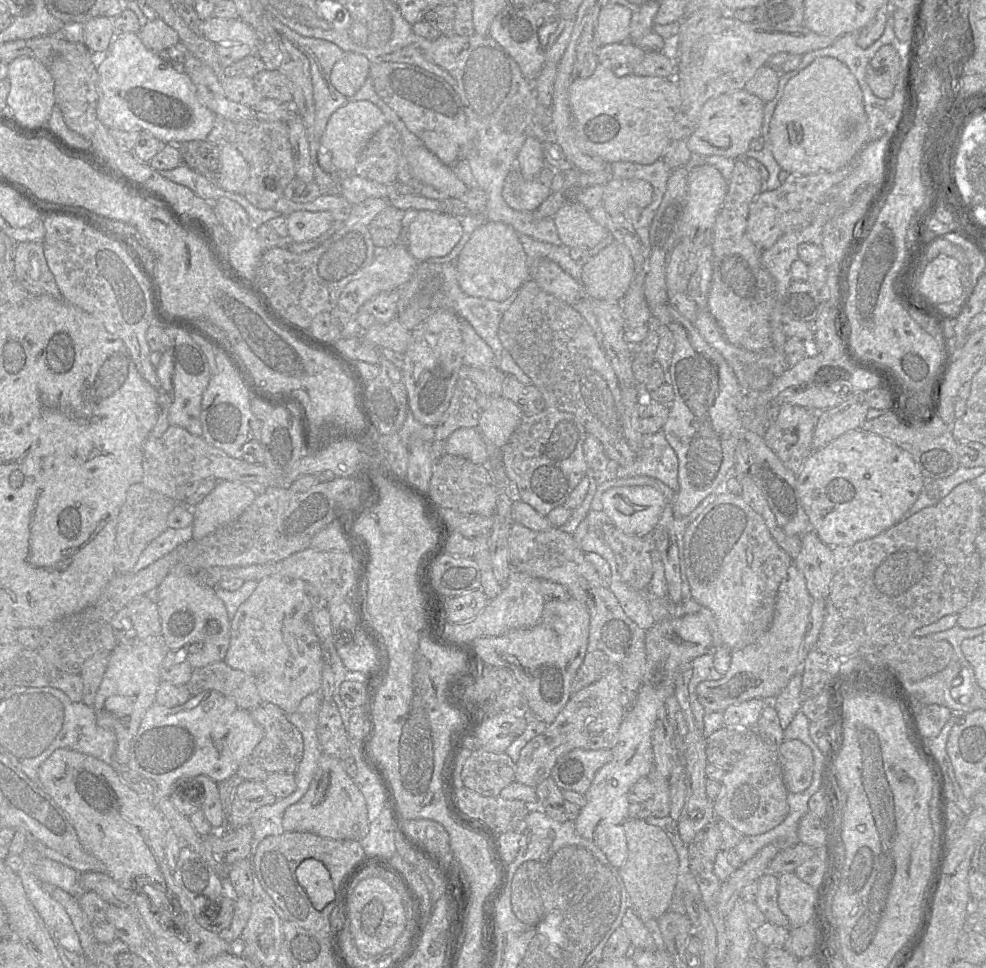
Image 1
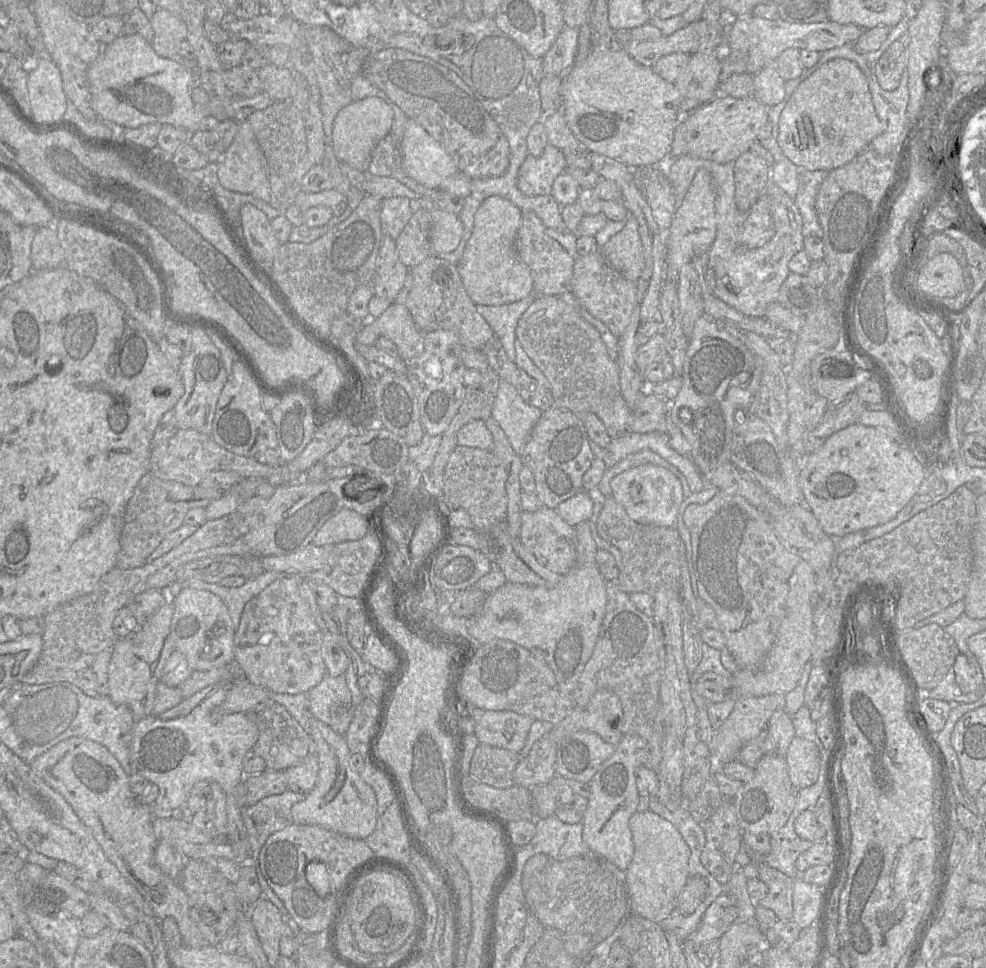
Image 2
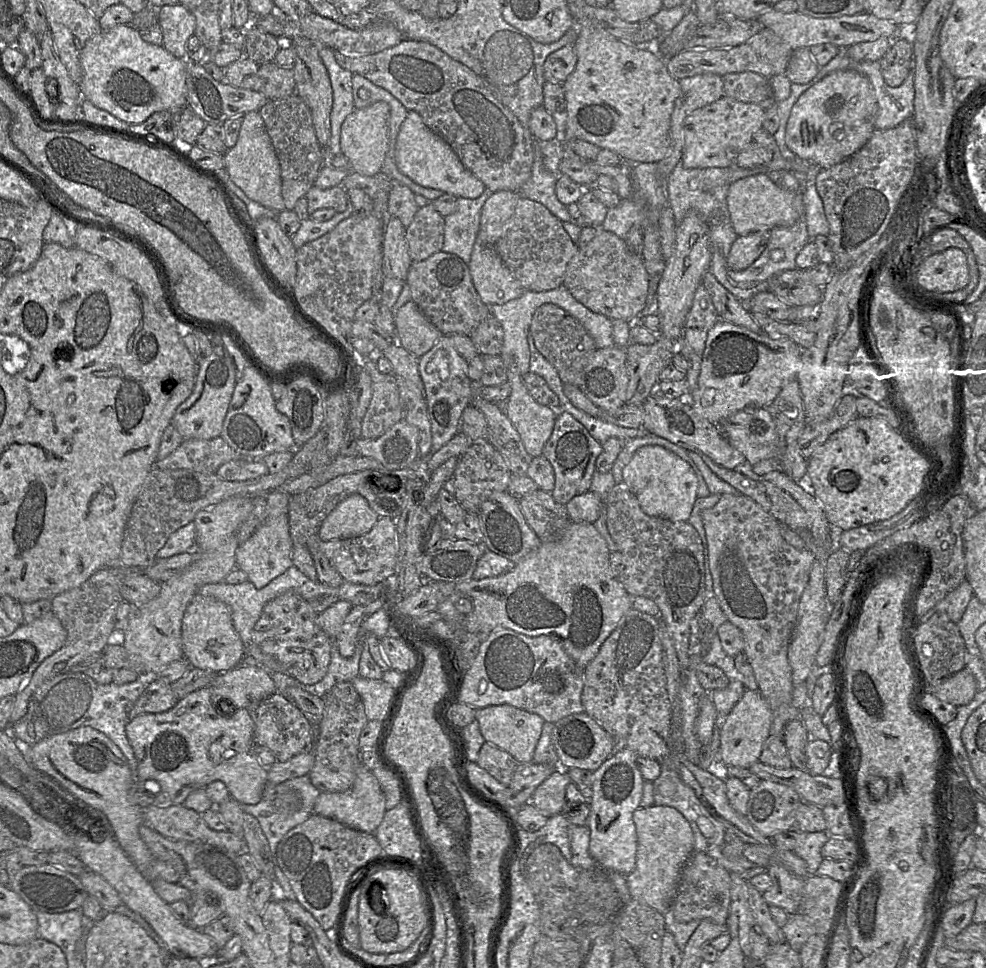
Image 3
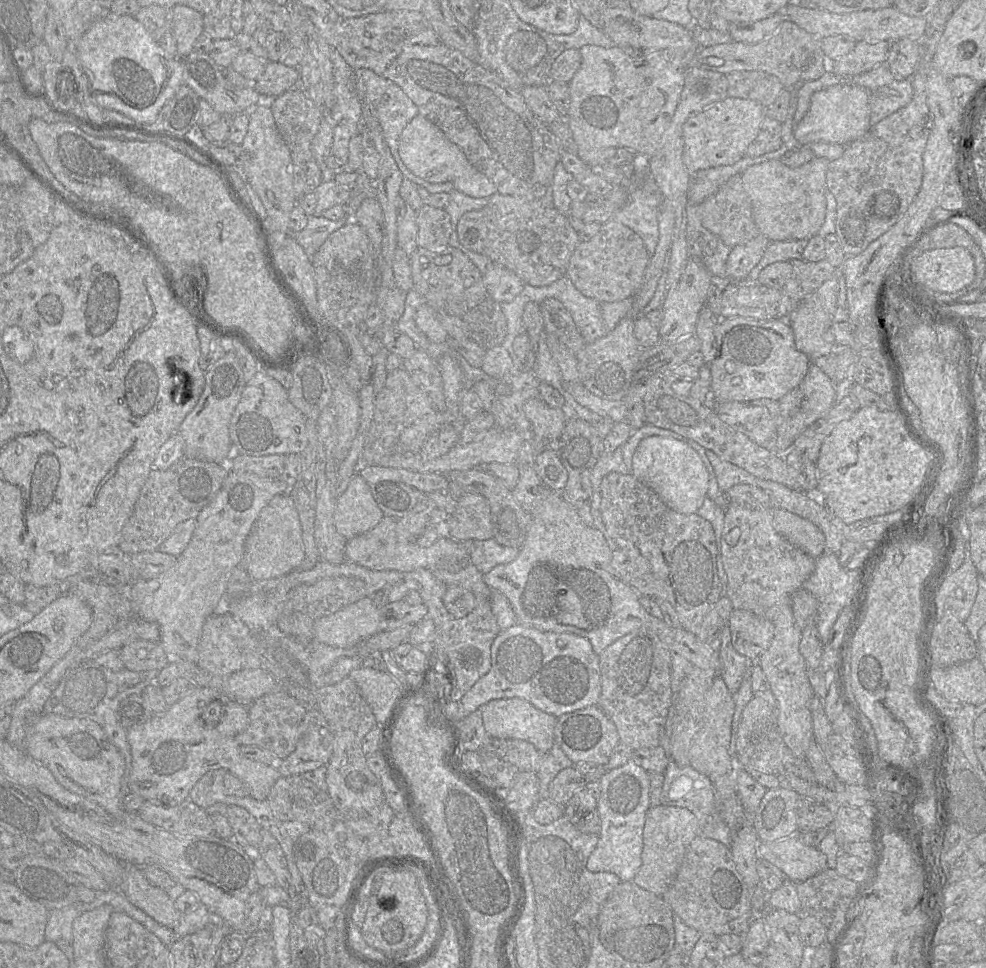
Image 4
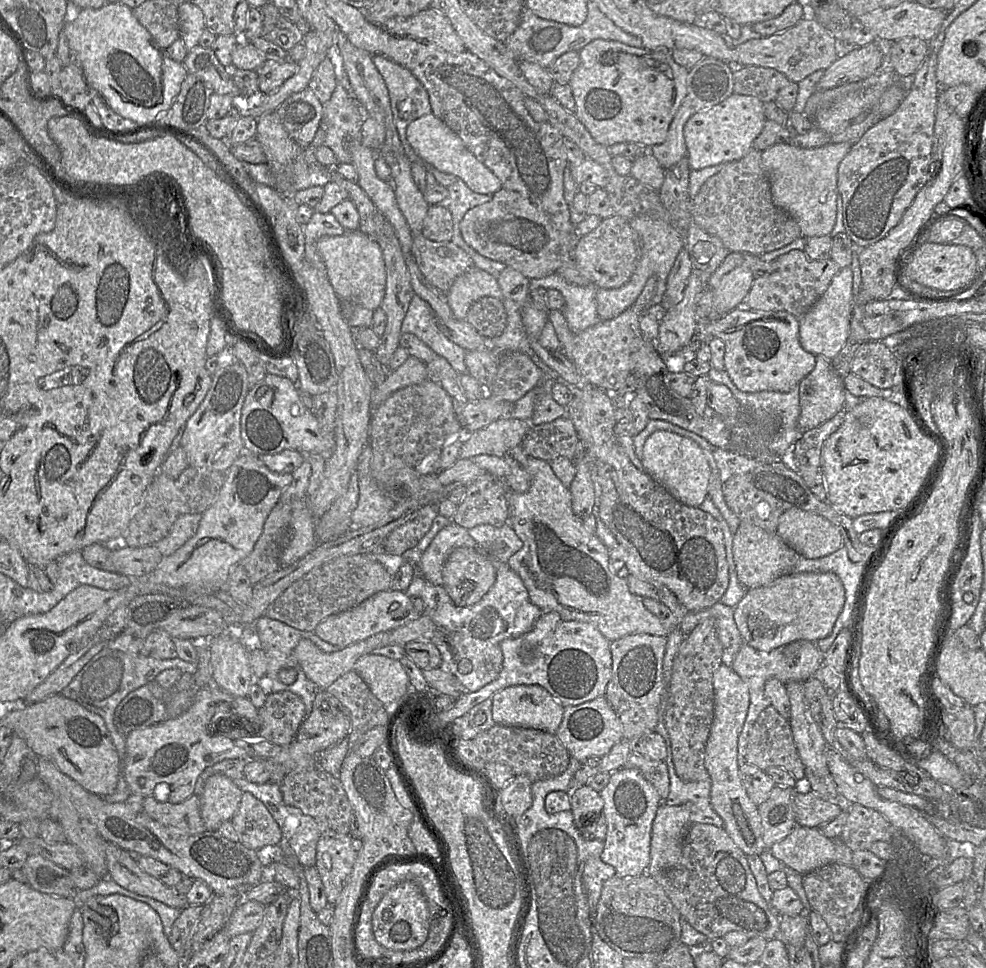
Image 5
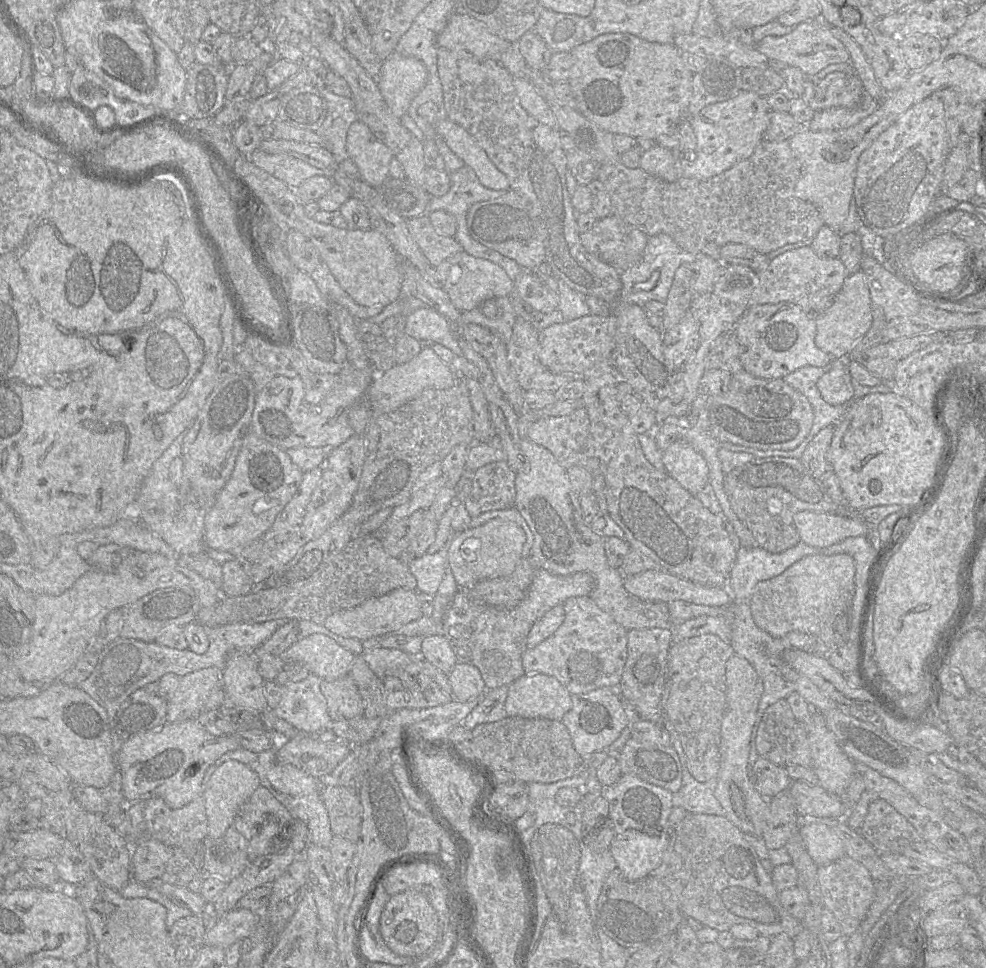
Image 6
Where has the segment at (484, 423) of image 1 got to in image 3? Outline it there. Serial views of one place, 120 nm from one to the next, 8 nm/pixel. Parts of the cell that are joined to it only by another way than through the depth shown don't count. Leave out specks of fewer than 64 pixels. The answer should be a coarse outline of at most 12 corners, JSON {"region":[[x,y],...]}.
{"region":[[508,370],[504,413],[526,452],[539,456],[558,410],[536,402],[519,373]]}

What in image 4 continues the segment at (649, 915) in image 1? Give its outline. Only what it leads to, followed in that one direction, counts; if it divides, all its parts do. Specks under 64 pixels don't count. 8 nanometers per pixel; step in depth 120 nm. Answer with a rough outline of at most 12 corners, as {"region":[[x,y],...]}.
{"region":[[650,807],[633,882],[658,896],[673,883],[697,819]]}

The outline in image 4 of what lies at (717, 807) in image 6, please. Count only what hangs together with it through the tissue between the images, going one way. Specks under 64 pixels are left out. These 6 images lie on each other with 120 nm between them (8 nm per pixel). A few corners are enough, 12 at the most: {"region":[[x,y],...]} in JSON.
{"region":[[665,751],[661,804],[687,808],[697,836],[730,848],[710,779]]}

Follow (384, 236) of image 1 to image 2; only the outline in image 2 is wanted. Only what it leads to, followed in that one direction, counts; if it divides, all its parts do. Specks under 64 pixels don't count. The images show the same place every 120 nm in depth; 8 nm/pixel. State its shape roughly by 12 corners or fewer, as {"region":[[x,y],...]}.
{"region":[[382,200],[383,235],[396,239],[414,214],[412,200]]}

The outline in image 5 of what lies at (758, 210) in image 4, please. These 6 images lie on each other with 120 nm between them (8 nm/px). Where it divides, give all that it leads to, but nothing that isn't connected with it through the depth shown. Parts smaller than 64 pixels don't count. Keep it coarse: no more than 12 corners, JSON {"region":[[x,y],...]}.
{"region":[[848,142],[762,152],[774,204],[830,235]]}

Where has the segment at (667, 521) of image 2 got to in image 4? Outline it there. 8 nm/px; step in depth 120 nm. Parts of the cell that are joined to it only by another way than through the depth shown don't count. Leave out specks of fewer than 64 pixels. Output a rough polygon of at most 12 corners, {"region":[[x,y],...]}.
{"region":[[654,435],[631,474],[681,514],[696,513],[709,474],[684,441]]}

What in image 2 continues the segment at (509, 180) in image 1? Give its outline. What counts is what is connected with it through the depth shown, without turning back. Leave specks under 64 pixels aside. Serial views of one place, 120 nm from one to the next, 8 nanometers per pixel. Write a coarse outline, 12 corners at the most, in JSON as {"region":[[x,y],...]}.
{"region":[[548,142],[526,157],[517,187],[527,196],[551,194],[566,167],[563,151]]}

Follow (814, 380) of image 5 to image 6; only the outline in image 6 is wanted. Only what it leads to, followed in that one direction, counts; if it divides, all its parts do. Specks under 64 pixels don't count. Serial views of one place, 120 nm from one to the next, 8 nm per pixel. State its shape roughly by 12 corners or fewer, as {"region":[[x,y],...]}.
{"region":[[848,356],[831,360],[817,382],[830,405],[849,401],[854,394]]}

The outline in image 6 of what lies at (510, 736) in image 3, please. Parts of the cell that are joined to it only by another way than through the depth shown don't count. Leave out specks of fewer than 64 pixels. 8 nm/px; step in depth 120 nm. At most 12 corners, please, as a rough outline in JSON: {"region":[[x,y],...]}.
{"region":[[553,676],[508,685],[507,716],[561,720],[572,695]]}

